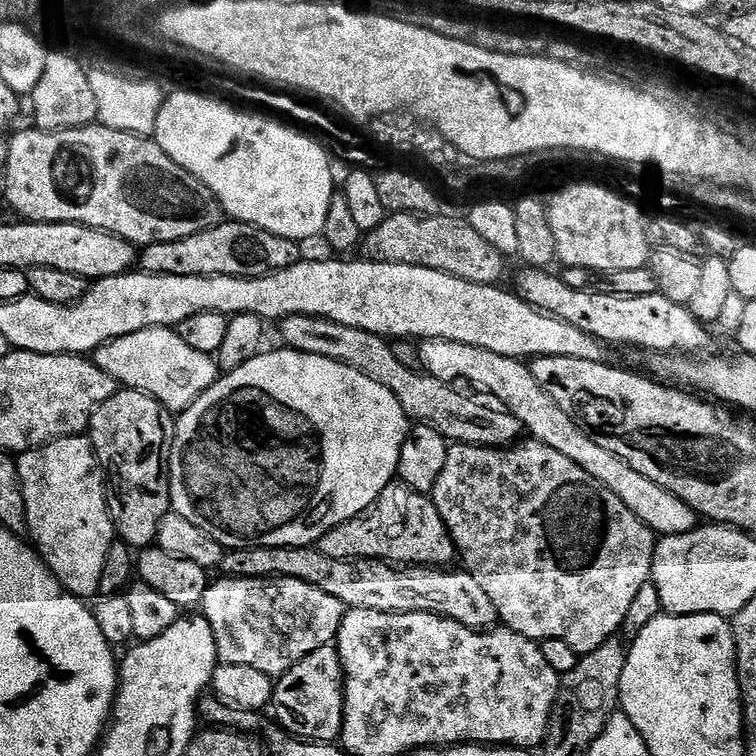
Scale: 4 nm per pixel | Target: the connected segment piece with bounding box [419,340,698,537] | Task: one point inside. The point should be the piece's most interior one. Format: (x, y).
(511, 381)

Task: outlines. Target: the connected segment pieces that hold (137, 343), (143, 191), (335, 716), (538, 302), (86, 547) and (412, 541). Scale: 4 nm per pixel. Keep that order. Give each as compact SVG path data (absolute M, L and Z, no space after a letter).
M170 328L138 330L138 334L114 338L109 344L96 349L94 362L104 375L114 378L117 385L153 396L173 414L189 408L218 378L215 359L202 354L202 350L193 350L191 346L186 346L180 335Z
M99 122L88 124L85 128L67 128L61 132L43 132L41 128L29 126L25 132L20 132L16 137L8 140L10 158L6 162L6 194L3 199L14 211L17 217L23 218L28 222L39 222L41 224L81 224L97 228L103 232L113 232L123 240L143 246L145 244L157 244L158 242L174 242L178 238L190 238L190 234L198 234L202 230L210 230L215 224L221 223L222 209L218 198L208 189L205 184L194 174L182 170L178 162L174 162L164 153L162 146L158 146L155 139L147 136L137 136L135 132L123 132L107 128Z
M335 647L314 650L275 681L275 708L275 723L298 740L317 740L323 744L340 740L344 725L344 667Z
M525 267L524 273L516 280L515 291L530 306L539 312L546 312L549 316L558 318L570 326L578 326L586 334L599 340L605 346L611 344L633 344L636 348L646 348L650 354L700 354L705 351L708 344L709 329L694 315L687 304L670 302L660 291L654 294L642 294L642 298L626 298L622 294L606 294L594 290L574 290L566 286L563 275L543 268Z
M87 435L64 436L41 448L31 448L18 456L22 494L26 498L28 536L48 569L60 579L64 591L88 602L101 595L102 566L114 539L110 492L106 487L106 472L96 457L96 451Z
M393 482L362 514L334 526L318 541L326 558L387 560L397 566L448 566L457 559L456 543L446 530L431 495Z

